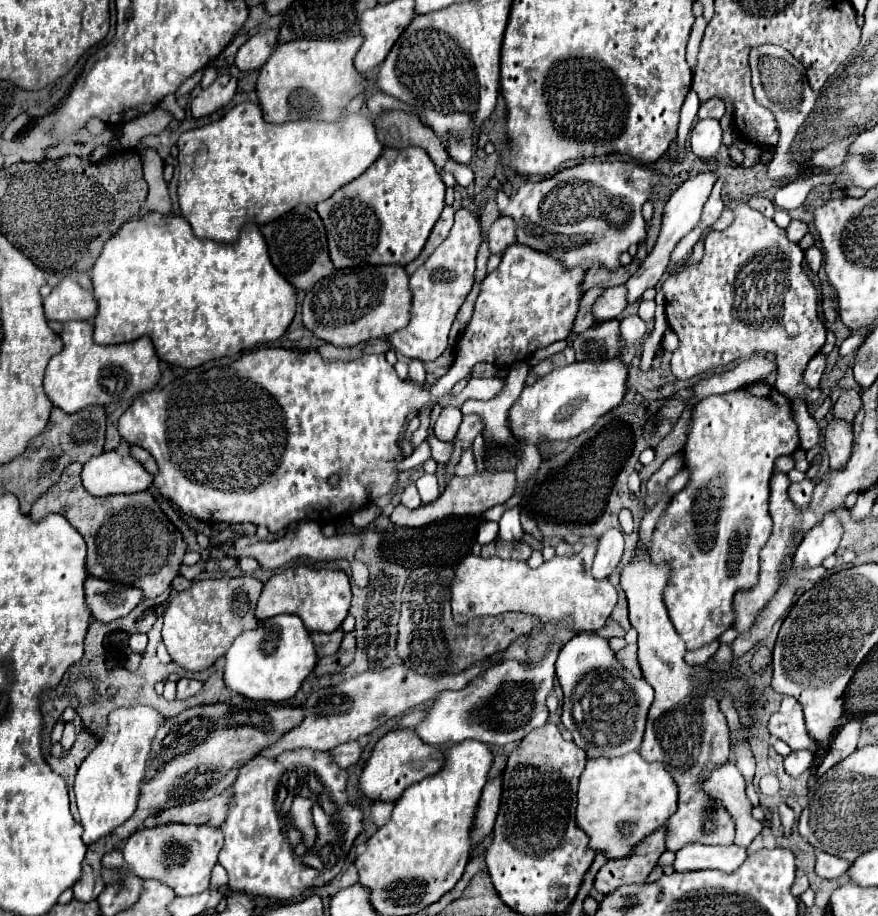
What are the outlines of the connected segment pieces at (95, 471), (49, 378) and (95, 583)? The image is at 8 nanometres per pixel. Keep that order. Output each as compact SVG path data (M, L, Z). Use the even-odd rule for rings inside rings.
M111 450L91 458L83 466L81 482L93 496L135 494L147 490L153 484L153 474L149 474L131 456L121 456Z
M65 322L61 338L63 338L65 346L63 346L61 354L53 356L53 360L47 366L45 394L49 396L53 406L63 408L67 414L83 410L87 406L95 406L95 404L97 406L107 406L107 404L131 400L133 396L155 388L157 382L161 380L157 352L153 348L151 340L145 338L145 336L137 338L133 342L127 342L127 344L119 344L119 346L99 346L93 340L93 324L91 322Z
M89 578L85 582L85 594L93 618L99 622L113 622L123 618L143 600L139 588L113 584L101 578Z

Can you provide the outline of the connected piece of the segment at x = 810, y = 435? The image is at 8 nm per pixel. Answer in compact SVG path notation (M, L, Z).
M793 400L793 418L799 426L799 438L801 438L801 448L807 452L815 448L821 442L821 428L813 420L813 416L807 412L807 404L803 400Z

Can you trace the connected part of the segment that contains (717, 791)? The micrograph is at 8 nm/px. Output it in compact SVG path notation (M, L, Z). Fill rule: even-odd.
M733 762L719 766L705 780L705 790L709 792L711 798L723 802L723 806L733 816L737 826L735 844L747 848L753 842L753 838L763 830L763 824L751 816L753 804L745 794L745 780L737 766Z

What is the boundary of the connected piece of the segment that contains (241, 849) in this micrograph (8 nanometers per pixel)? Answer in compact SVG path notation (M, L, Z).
M309 748L291 750L291 752L277 756L275 760L257 756L255 760L247 762L239 770L237 780L231 786L233 802L229 804L227 818L221 824L225 844L219 854L219 864L229 874L231 890L245 892L251 896L267 896L267 898L275 898L275 900L295 900L307 888L325 886L341 872L345 858L337 860L335 866L325 868L325 870L315 870L315 868L309 868L309 866L303 866L301 862L297 862L293 856L289 838L277 818L275 794L277 794L277 786L281 784L281 776L299 766L311 764L311 760L305 760L305 756L309 752L317 752L317 750L309 750Z

